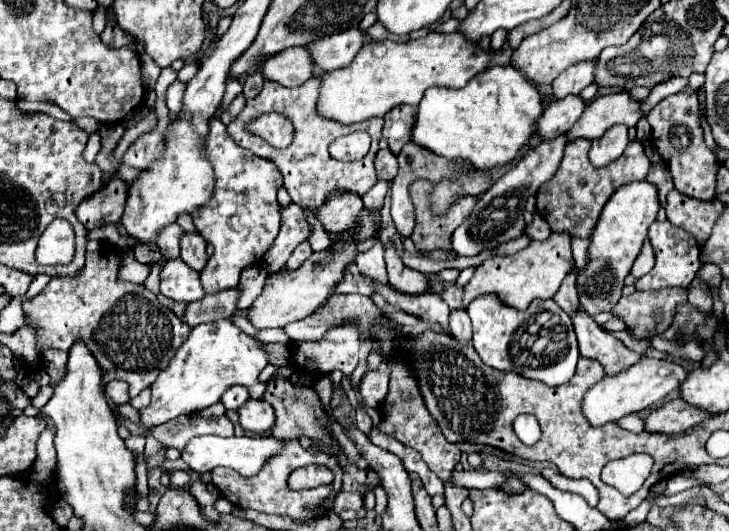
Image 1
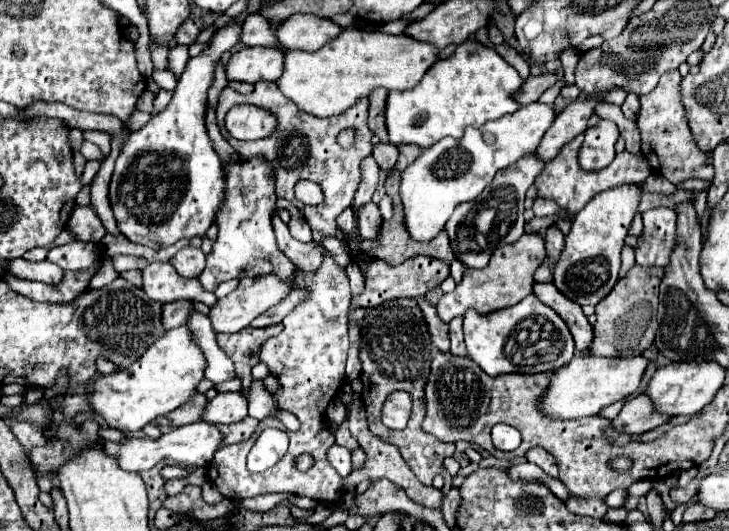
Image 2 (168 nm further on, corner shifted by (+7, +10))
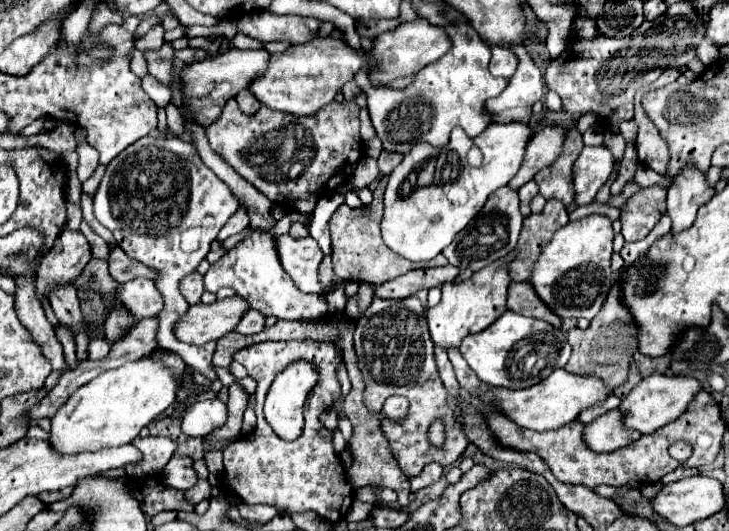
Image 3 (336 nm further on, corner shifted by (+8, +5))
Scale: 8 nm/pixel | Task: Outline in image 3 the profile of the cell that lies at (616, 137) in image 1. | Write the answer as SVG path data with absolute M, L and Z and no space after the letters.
M583 147L581 155L573 165L575 183L575 205L587 205L595 199L601 185L609 179L613 171L613 153L601 147Z

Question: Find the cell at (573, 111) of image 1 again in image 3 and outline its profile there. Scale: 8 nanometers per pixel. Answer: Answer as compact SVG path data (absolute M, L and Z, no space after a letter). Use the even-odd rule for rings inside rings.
M493 123L477 137L467 137L463 129L453 129L445 147L415 145L389 175L381 221L387 247L409 261L429 261L439 255L453 241L455 233L479 213L487 197L515 177L531 135L529 123ZM473 145L483 153L481 167L467 163L467 153Z

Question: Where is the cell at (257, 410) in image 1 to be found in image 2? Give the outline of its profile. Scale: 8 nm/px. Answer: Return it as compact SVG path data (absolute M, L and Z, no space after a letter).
M220 392L206 402L202 420L210 424L232 424L246 418L246 398L240 392Z

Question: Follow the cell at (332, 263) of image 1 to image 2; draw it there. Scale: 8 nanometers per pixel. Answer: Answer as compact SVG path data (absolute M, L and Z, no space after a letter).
M262 276L262 280L242 278L234 292L230 292L226 298L220 298L216 302L216 306L210 308L208 316L210 316L210 322L212 322L214 334L238 332L238 330L246 328L254 318L258 318L262 312L266 312L266 308L278 304L278 300L284 300L290 294L292 288L294 288L294 280L292 280L290 288L286 288L286 284L278 284L278 276Z

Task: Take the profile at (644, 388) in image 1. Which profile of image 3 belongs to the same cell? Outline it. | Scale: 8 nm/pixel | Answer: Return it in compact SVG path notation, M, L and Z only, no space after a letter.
M449 349L449 361L453 363L457 381L459 381L459 385L465 391L469 391L471 395L479 395L487 403L495 403L517 425L521 425L525 429L533 429L533 431L553 431L553 429L559 429L559 427L575 421L581 411L589 409L589 405L597 405L597 403L605 401L609 395L613 395L613 389L609 389L599 377L593 377L593 375L579 377L579 375L569 373L565 369L557 369L545 381L541 381L541 383L537 383L537 385L533 385L529 389L521 389L521 391L491 387L491 385L481 383L477 379L477 375L469 369L467 361L461 357L459 349Z

